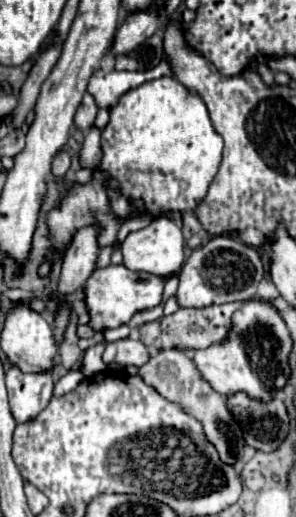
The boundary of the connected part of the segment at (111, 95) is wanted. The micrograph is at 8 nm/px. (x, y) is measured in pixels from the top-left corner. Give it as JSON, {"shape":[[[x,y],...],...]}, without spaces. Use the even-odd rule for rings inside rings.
{"shape":[[[162,61],[160,65],[156,65],[154,69],[148,69],[148,71],[110,71],[110,73],[106,73],[106,71],[98,69],[90,77],[88,91],[96,99],[98,107],[110,109],[112,105],[118,103],[120,95],[124,95],[128,89],[134,89],[134,87],[142,85],[144,81],[158,79],[162,75],[172,75],[166,61]]]}

